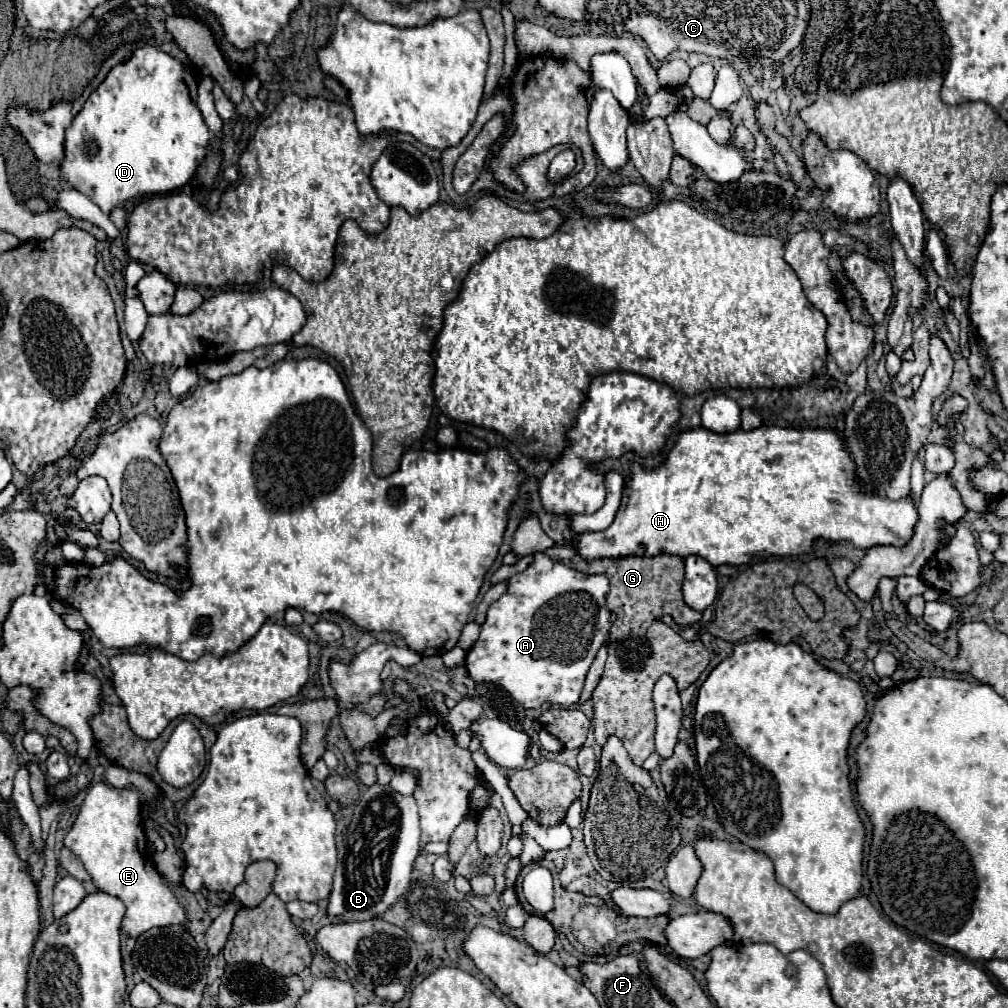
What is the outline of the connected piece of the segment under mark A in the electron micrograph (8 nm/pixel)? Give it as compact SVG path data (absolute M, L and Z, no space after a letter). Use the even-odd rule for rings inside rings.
M537 552L535 562L525 572L513 576L505 594L487 610L487 620L481 626L479 640L465 656L469 676L475 684L493 682L503 686L525 710L535 710L543 704L561 708L577 704L587 670L595 660L597 650L605 644L611 628L607 590L609 582L603 578L603 574L583 574L557 560L551 560L543 552Z

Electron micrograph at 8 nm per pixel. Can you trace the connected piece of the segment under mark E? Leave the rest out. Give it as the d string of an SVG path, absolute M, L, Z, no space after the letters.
M105 782L93 784L79 808L77 820L65 836L65 848L75 852L91 874L95 886L119 900L127 912L121 928L129 936L139 936L157 926L185 926L185 908L179 904L165 878L157 872L153 856L147 848L143 820L139 812L139 796L135 790L113 788Z

